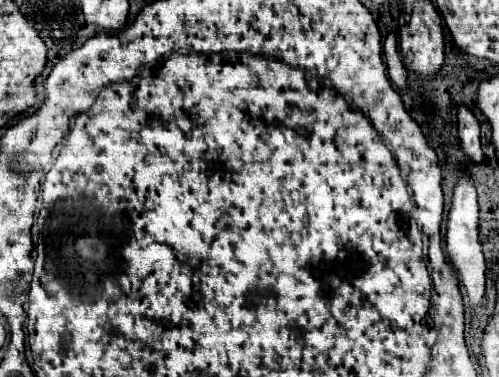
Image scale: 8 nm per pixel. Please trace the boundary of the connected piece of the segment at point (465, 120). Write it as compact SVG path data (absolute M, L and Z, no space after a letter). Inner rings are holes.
M461 104L457 110L459 118L459 138L461 138L461 148L465 150L467 158L471 162L483 160L481 152L481 142L479 142L479 122L473 114L473 110L467 104Z

